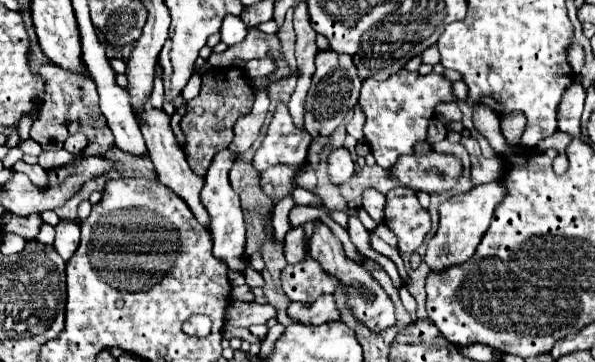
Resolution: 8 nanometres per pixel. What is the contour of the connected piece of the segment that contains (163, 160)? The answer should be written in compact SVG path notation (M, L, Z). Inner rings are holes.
M146 99L146 103L142 105L142 109L136 111L136 117L138 117L140 131L142 131L144 139L146 139L146 147L148 147L150 159L152 159L152 163L156 167L156 173L158 173L160 183L164 183L166 187L170 187L178 197L182 197L186 201L186 205L192 209L192 213L196 215L196 219L200 223L204 223L204 227L208 227L208 213L204 213L204 207L200 205L200 189L204 187L204 179L196 177L192 173L192 169L188 167L186 157L184 157L184 151L178 145L176 135L174 135L174 131L170 127L170 115L164 109L152 107L150 105L150 99Z

